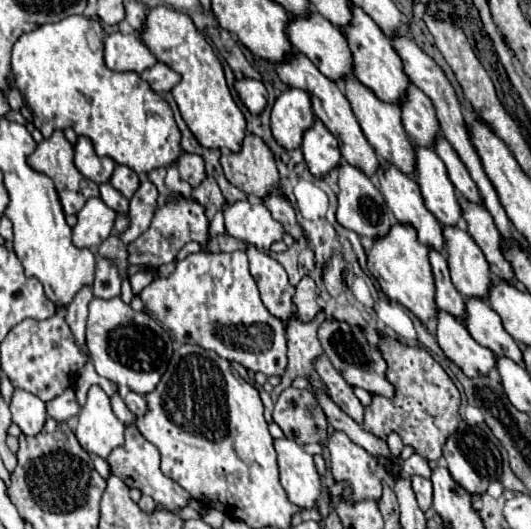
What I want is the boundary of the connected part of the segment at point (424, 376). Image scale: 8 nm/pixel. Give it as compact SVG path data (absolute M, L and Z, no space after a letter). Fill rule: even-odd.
M379 336L377 350L387 362L385 376L395 388L395 396L373 396L371 404L365 408L363 428L371 434L379 434L379 438L387 438L389 432L397 432L403 444L413 446L417 454L427 460L439 460L447 434L457 430L461 422L457 386L425 348L401 344L391 336Z

